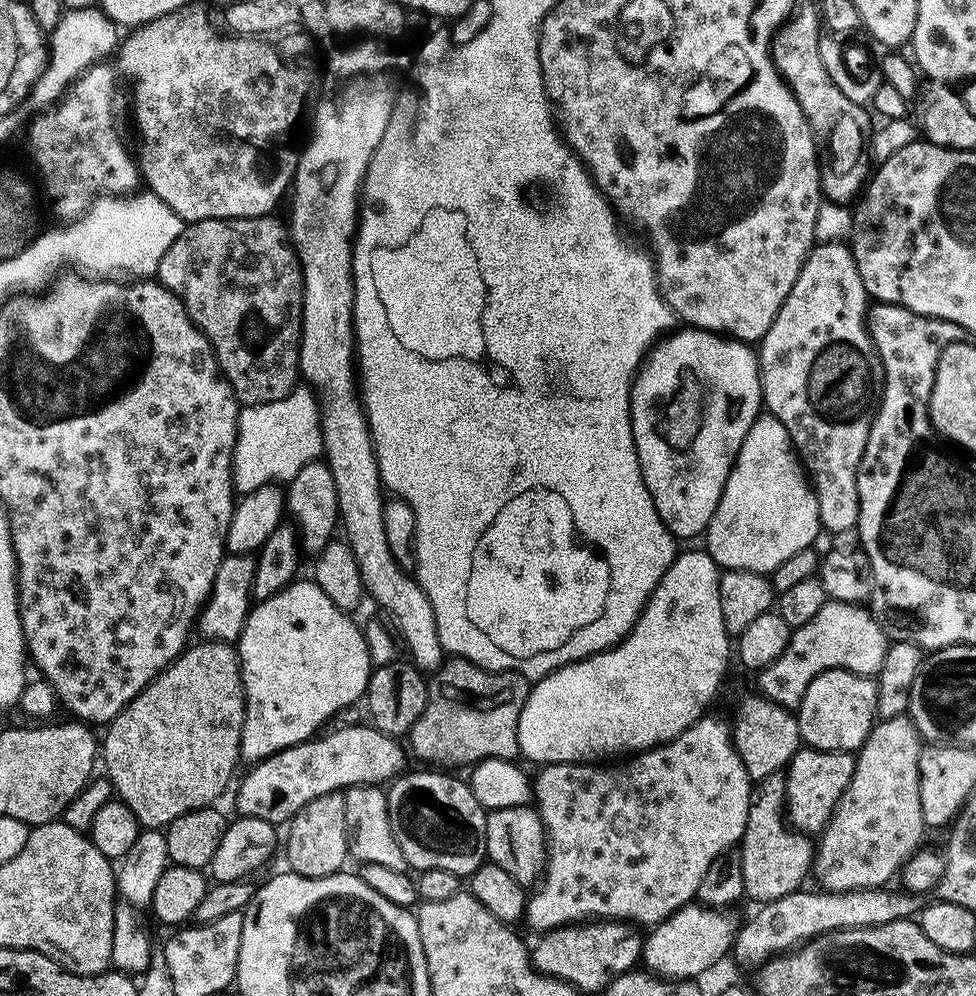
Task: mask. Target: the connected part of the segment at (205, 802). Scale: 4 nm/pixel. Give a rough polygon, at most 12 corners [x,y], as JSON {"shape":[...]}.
{"shape":[[193,643],[107,725],[141,829],[209,807],[244,729],[237,649]]}

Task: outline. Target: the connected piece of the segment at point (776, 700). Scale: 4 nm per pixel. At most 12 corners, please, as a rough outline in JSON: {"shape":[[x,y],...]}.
{"shape":[[828,600],[759,669],[799,709],[819,672],[875,677],[889,643],[867,607]]}

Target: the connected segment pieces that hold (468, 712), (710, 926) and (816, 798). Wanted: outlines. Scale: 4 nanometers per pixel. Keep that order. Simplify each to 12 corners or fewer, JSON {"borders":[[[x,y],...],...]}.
{"borders":[[[449,659],[406,744],[440,770],[520,756],[529,677]],[[691,903],[655,925],[641,961],[697,979],[731,951],[732,910]],[[807,746],[787,761],[787,823],[819,833],[856,757]]]}

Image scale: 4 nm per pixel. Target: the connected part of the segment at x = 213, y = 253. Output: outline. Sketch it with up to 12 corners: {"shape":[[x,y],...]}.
{"shape":[[275,215],[193,220],[155,279],[241,405],[293,391],[300,261]]}

